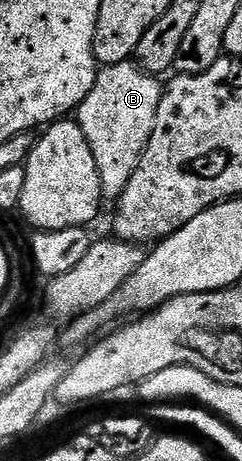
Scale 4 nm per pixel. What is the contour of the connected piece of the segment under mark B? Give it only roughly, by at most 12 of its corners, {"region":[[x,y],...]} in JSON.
{"region":[[133,61],[104,66],[76,121],[103,199],[121,198],[164,89]]}

